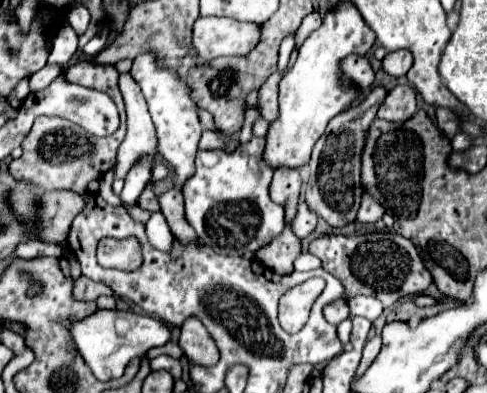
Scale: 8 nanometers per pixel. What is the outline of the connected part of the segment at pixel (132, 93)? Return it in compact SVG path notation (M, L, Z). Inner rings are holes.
M121 73L119 89L127 109L127 137L121 143L117 155L117 169L115 169L117 179L125 177L131 171L131 167L137 165L141 159L157 157L155 125L147 111L147 101L137 81L133 81L131 73Z

